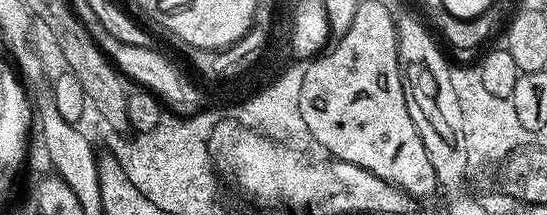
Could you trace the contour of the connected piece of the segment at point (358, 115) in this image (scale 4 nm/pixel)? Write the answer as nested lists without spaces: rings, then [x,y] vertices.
[[[396,16],[373,25],[357,25],[355,29],[347,27],[347,35],[336,38],[335,44],[337,46],[333,45],[309,61],[303,78],[299,110],[304,132],[309,132],[325,148],[328,156],[355,163],[355,167],[363,167],[371,171],[371,175],[379,175],[379,179],[399,187],[414,199],[429,197],[433,192],[436,194],[439,186],[435,179],[435,167],[431,167],[427,147],[423,147],[423,139],[407,111],[407,99],[399,75]]]

